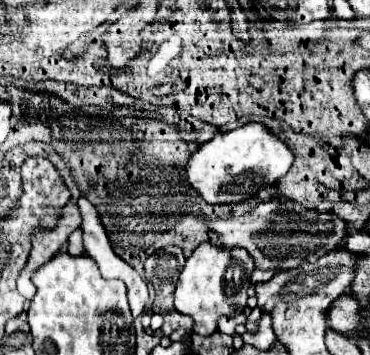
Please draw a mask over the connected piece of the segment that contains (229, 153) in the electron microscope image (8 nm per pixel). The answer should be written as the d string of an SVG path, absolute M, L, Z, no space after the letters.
M250 122L216 134L210 142L202 144L186 164L186 180L210 204L242 202L276 184L290 170L294 158L296 150L288 142L280 140L268 126Z

